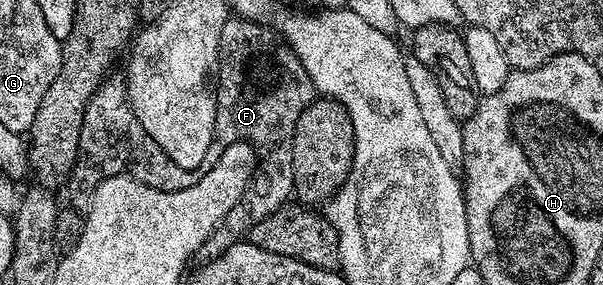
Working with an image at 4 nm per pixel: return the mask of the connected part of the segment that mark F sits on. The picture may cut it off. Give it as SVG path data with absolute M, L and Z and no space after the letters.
M245 19L224 23L218 44L216 62L216 127L217 140L222 143L249 141L254 147L256 168L246 194L235 203L232 211L208 235L200 250L203 258L218 257L224 250L237 245L260 219L272 215L287 204L294 193L292 171L292 139L296 119L316 99L316 90L304 63L290 50L277 32L266 30L265 24Z

